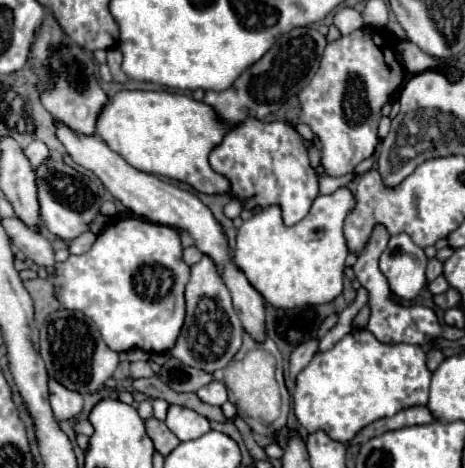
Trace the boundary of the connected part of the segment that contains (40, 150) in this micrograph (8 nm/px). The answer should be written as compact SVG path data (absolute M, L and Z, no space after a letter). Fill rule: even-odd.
M40 141L30 143L30 145L24 149L24 153L26 153L26 157L28 157L28 161L32 163L34 169L40 167L42 163L46 163L46 161L50 159L50 151L48 151L48 147L46 147L44 143L40 143Z

